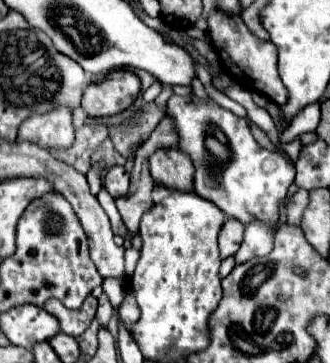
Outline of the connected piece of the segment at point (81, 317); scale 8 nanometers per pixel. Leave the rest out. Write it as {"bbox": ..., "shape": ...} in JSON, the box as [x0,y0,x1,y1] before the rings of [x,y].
{"bbox":[45,294,97,338],"shape":[[[91,294],[91,296],[83,302],[83,306],[77,308],[77,310],[69,310],[69,308],[65,308],[61,302],[57,302],[57,300],[51,298],[51,300],[45,304],[45,310],[59,318],[61,330],[63,330],[65,334],[77,338],[79,334],[83,334],[83,332],[89,328],[91,320],[95,318],[97,298]]]}

